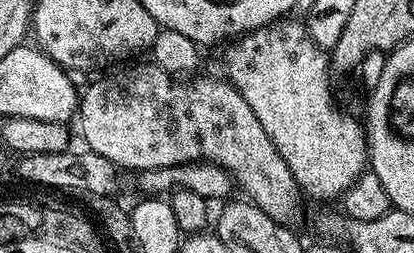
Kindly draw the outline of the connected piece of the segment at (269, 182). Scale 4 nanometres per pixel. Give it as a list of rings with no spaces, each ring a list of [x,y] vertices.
[[[152,62],[146,64],[133,64],[130,68],[121,68],[118,72],[113,72],[110,76],[101,76],[89,89],[82,91],[79,96],[79,121],[81,120],[81,136],[85,139],[84,147],[88,151],[99,154],[103,158],[107,158],[111,163],[117,165],[118,169],[133,168],[137,172],[142,172],[148,168],[162,168],[163,166],[179,166],[180,164],[217,164],[224,172],[229,173],[233,179],[234,185],[238,189],[241,188],[250,204],[256,206],[259,210],[263,210],[263,214],[267,214],[267,218],[271,218],[275,222],[289,226],[294,222],[297,211],[301,208],[301,200],[303,201],[303,193],[298,188],[295,178],[291,174],[291,170],[287,166],[287,162],[283,162],[283,158],[279,154],[279,150],[275,150],[275,142],[271,142],[271,138],[267,138],[267,130],[263,130],[263,126],[259,126],[259,118],[255,118],[255,110],[251,110],[251,106],[247,106],[247,102],[242,98],[237,89],[229,83],[228,79],[221,80],[193,80],[197,78],[189,78],[186,84],[180,84],[180,79],[174,78],[170,73],[164,72],[163,69]]]

